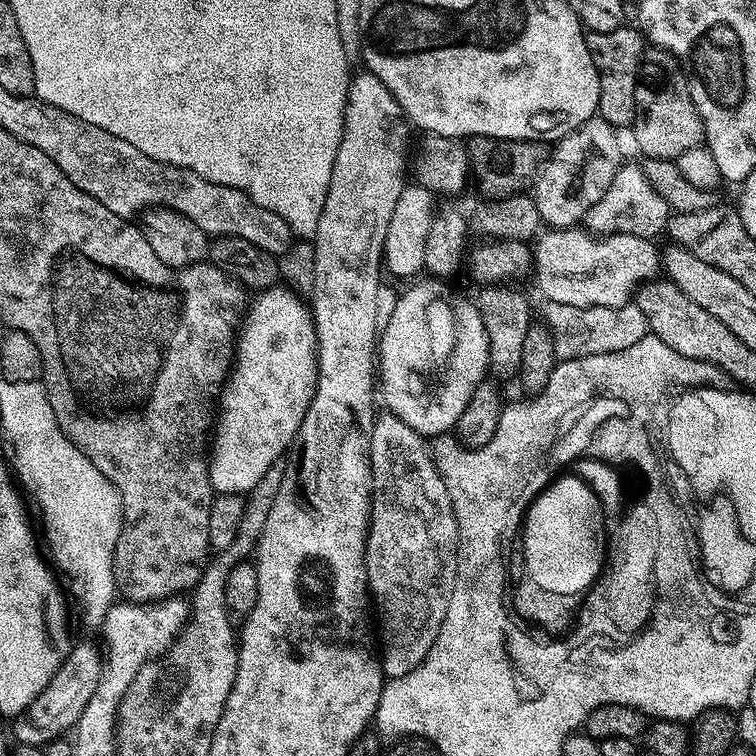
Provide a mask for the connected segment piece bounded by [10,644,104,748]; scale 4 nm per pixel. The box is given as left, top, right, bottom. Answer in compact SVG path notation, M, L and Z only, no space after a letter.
M80 644L71 649L68 657L58 666L54 678L46 682L46 690L30 702L27 712L21 712L15 717L10 732L16 744L29 744L35 748L48 744L50 741L63 737L67 730L75 729L78 718L82 718L82 710L86 710L95 687L98 686L98 678L104 669L102 652L99 647L92 644Z

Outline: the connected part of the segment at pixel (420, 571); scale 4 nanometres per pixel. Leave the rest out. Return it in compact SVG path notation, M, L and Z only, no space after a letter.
M391 414L377 415L372 422L370 434L370 470L372 471L372 511L368 513L368 537L366 538L366 578L368 579L368 591L371 603L374 605L374 616L380 619L380 640L378 636L378 659L380 668L384 671L388 680L401 680L406 674L410 674L430 654L430 646L434 646L434 638L438 638L438 630L442 630L442 622L446 618L446 606L450 606L450 594L454 590L454 582L458 574L458 550L460 549L460 531L458 520L452 509L450 494L446 490L446 482L442 474L436 468L432 457L429 441L421 436L406 422L402 422Z

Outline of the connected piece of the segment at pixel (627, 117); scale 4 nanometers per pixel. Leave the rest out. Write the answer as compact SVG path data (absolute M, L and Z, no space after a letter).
M631 27L610 30L610 34L584 33L586 50L590 50L590 58L594 58L598 70L598 115L617 130L627 129L636 119L634 90L640 76L640 56L646 47L643 35Z

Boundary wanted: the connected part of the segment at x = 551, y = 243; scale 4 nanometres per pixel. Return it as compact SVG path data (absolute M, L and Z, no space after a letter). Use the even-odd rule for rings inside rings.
M577 226L575 228L553 228L551 230L544 230L539 233L535 237L534 240L534 247L532 248L532 267L531 271L533 273L536 272L536 284L540 287L540 292L545 297L543 298L545 301L554 303L554 304L565 304L566 306L578 306L579 308L621 308L622 305L629 303L633 299L634 293L638 287L638 279L636 280L636 272L648 272L644 274L656 274L661 271L662 268L662 258L661 255L658 253L658 248L656 252L655 243L652 240L644 240L641 236L635 236L634 234L614 234L613 236L601 236L594 232L589 232L585 230L583 227Z

